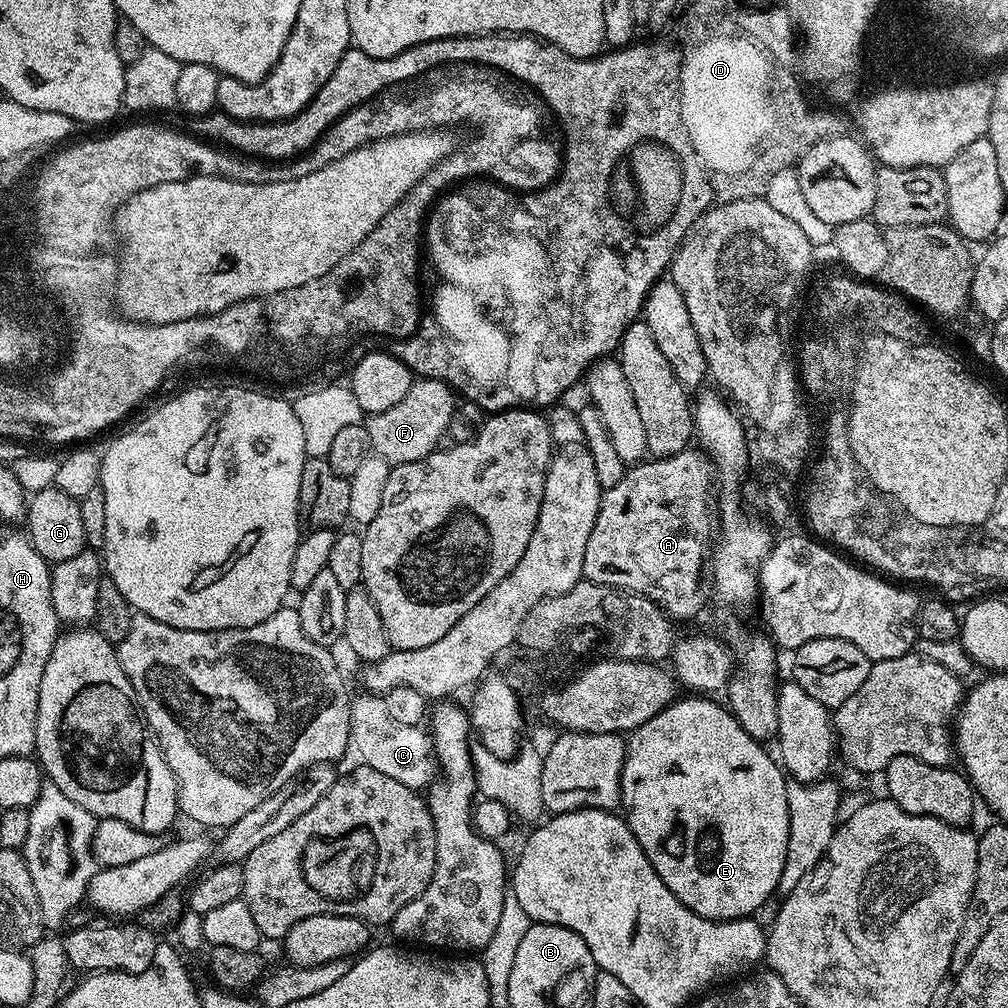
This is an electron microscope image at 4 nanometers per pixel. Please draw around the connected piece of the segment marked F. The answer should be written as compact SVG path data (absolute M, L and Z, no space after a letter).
M417 379L406 390L406 394L397 404L390 406L390 410L377 412L376 420L369 415L367 418L372 422L370 424L366 419L363 421L364 428L368 431L368 443L373 453L377 452L384 460L389 460L389 465L405 464L420 460L424 456L429 456L431 452L441 447L444 431L448 428L448 423L452 420L452 395L453 389L440 380Z

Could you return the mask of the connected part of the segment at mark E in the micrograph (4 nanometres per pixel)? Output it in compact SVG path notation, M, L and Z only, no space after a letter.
M688 694L688 697L677 698L671 704L665 706L658 714L654 714L652 718L647 720L642 726L638 726L635 732L627 737L626 747L624 750L624 765L622 766L622 774L620 775L620 804L622 805L622 815L628 822L628 828L634 834L634 838L638 838L638 842L642 846L642 850L646 854L646 858L650 858L650 862L654 866L654 870L658 874L658 878L662 878L665 886L671 890L682 903L694 910L694 914L698 914L707 920L742 920L751 917L752 912L756 912L768 899L772 896L772 891L775 893L780 887L780 879L782 878L782 866L786 866L786 846L790 838L790 810L788 809L788 785L789 781L786 779L785 773L782 771L781 765L767 752L765 745L761 741L750 738L750 734L746 734L746 730L742 730L740 723L734 719L731 711L723 703L715 704L715 699L705 698L700 694Z

